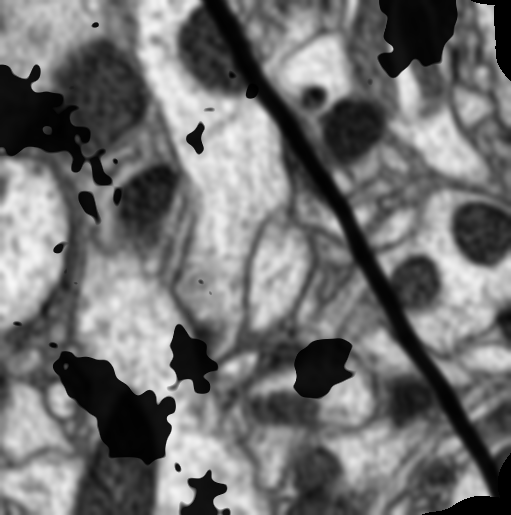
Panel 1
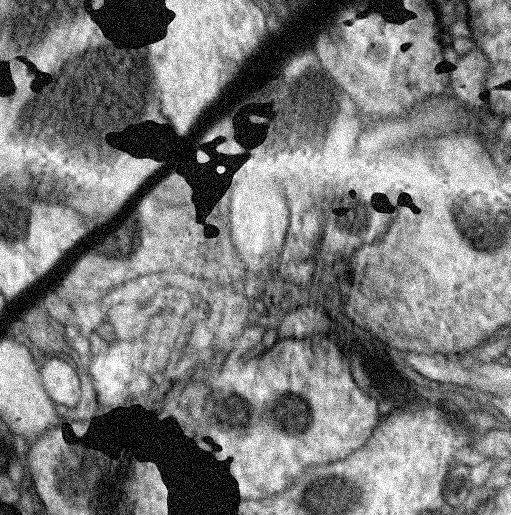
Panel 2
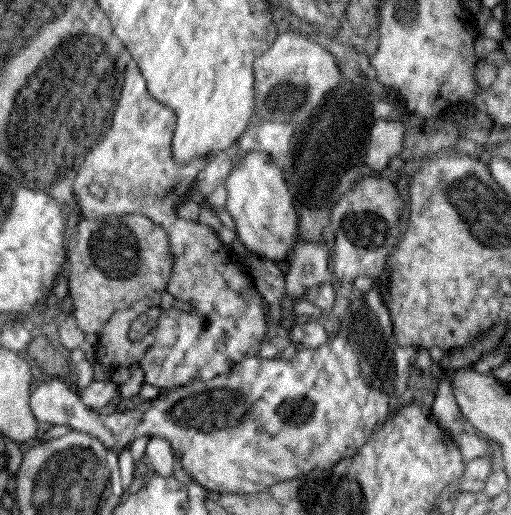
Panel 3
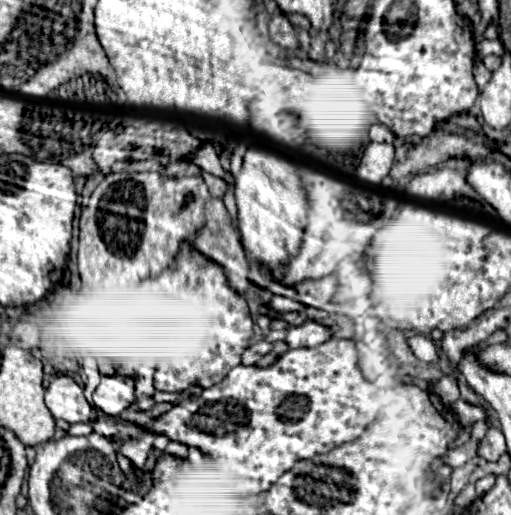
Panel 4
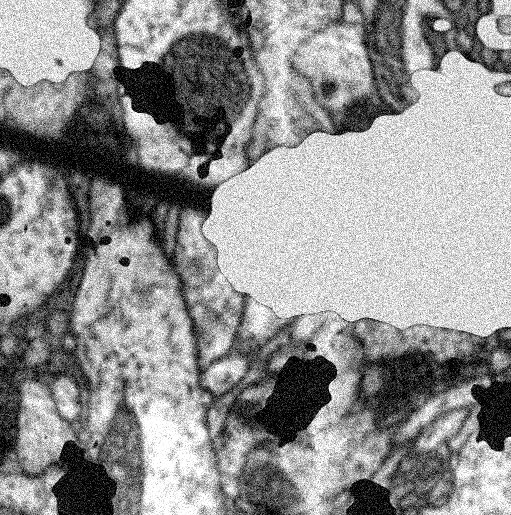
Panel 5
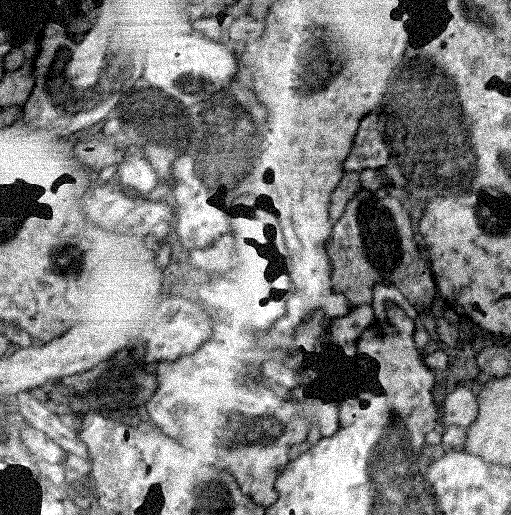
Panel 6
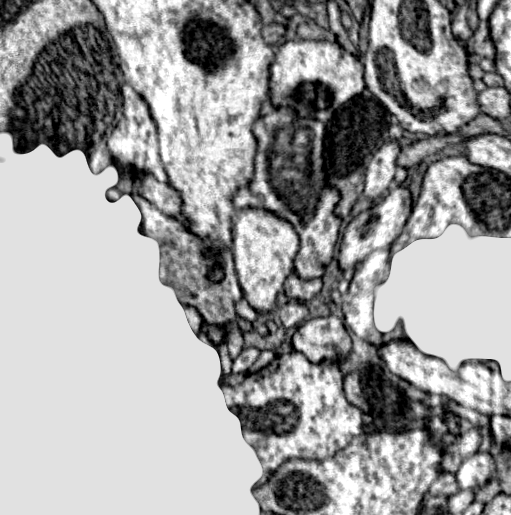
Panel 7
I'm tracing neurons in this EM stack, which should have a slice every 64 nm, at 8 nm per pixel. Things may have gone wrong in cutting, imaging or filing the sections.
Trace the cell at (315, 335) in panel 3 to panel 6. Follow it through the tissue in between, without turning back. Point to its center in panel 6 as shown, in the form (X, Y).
(175, 328)

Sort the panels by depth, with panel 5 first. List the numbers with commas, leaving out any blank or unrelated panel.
5, 1, 6, 7, 2, 4, 3

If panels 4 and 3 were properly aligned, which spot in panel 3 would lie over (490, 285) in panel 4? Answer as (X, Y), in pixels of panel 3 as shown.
(486, 310)

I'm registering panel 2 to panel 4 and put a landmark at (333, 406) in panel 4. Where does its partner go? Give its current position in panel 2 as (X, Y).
(335, 412)

